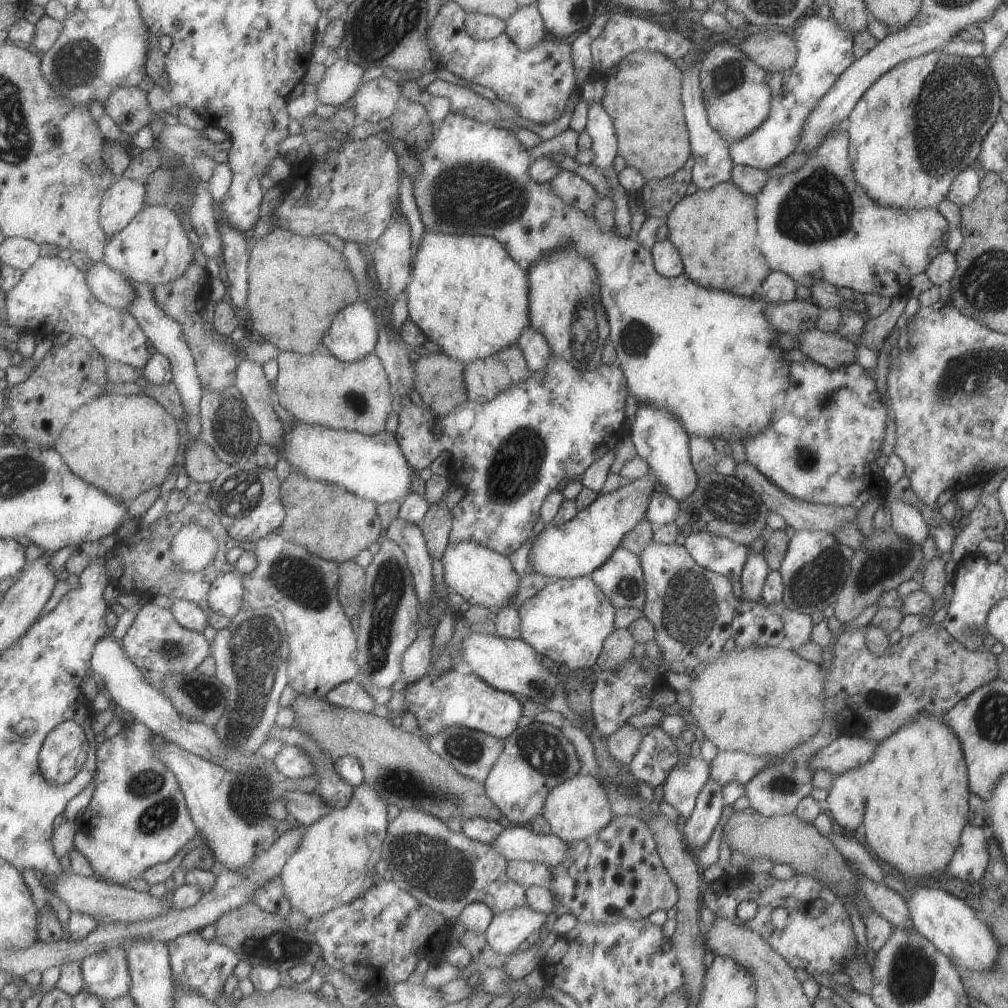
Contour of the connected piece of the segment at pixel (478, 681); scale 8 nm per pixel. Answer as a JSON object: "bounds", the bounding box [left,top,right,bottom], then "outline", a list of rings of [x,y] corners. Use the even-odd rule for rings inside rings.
{"bounds":[402,668,523,741],"outline":[[[453,668],[443,674],[427,674],[407,685],[402,694],[405,696],[403,714],[409,712],[416,717],[420,733],[426,741],[430,734],[453,725],[506,740],[517,732],[519,718],[523,716],[523,704],[519,704],[514,694],[493,688],[481,677],[463,669]]]}

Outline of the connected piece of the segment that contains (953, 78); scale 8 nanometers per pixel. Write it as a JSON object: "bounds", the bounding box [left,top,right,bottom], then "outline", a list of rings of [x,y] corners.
{"bounds":[845,51,1002,210],"outline":[[[933,51],[898,62],[873,81],[845,119],[849,137],[846,154],[855,182],[877,206],[901,210],[936,209],[947,196],[953,178],[978,158],[981,141],[999,117],[1002,103],[991,67],[982,54],[961,58]]]}

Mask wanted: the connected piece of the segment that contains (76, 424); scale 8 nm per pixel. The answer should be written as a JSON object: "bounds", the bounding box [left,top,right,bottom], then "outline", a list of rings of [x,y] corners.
{"bounds":[55,392,183,504],"outline":[[[107,392],[79,408],[55,449],[83,480],[108,492],[117,502],[130,504],[167,480],[181,450],[183,431],[182,423],[155,398]]]}

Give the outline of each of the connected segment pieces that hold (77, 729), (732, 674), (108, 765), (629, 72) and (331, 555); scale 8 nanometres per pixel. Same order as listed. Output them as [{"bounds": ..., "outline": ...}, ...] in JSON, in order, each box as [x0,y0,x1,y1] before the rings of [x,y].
[{"bounds":[39,722,89,784],"outline":[[[64,722],[49,733],[39,752],[39,770],[49,784],[68,783],[87,764],[89,749],[85,730],[77,722]]]},{"bounds":[690,647,825,756],"outline":[[[765,647],[721,651],[717,660],[701,664],[690,676],[690,722],[703,732],[703,739],[709,740],[718,750],[745,752],[753,756],[782,755],[793,746],[803,744],[815,736],[819,730],[825,712],[821,668],[818,664],[801,658],[793,650]]]},{"bounds":[73,720,198,886],"outline":[[[133,720],[126,722],[125,728],[117,736],[98,745],[98,769],[91,804],[83,815],[73,820],[77,826],[75,849],[87,859],[97,876],[117,885],[128,886],[149,868],[161,862],[169,862],[197,834],[198,828],[189,810],[180,780],[176,773],[156,756],[157,748],[153,748],[155,735],[146,724]]]},{"bounds":[600,50,689,180],"outline":[[[636,50],[625,56],[617,70],[604,78],[605,90],[600,103],[613,123],[618,155],[633,167],[645,180],[662,179],[673,176],[685,160],[689,158],[689,139],[681,104],[681,72],[673,60],[657,51]]]},{"bounds":[281,469,383,563],"outline":[[[291,469],[289,476],[282,482],[281,494],[283,504],[287,510],[287,518],[283,523],[283,534],[295,544],[307,546],[313,554],[321,558],[344,563],[355,560],[362,550],[367,550],[371,544],[383,539],[383,522],[377,514],[379,504],[373,500],[361,498],[357,493],[351,492],[346,486],[340,484],[329,484],[325,481],[313,480],[305,473],[297,469]]]}]

